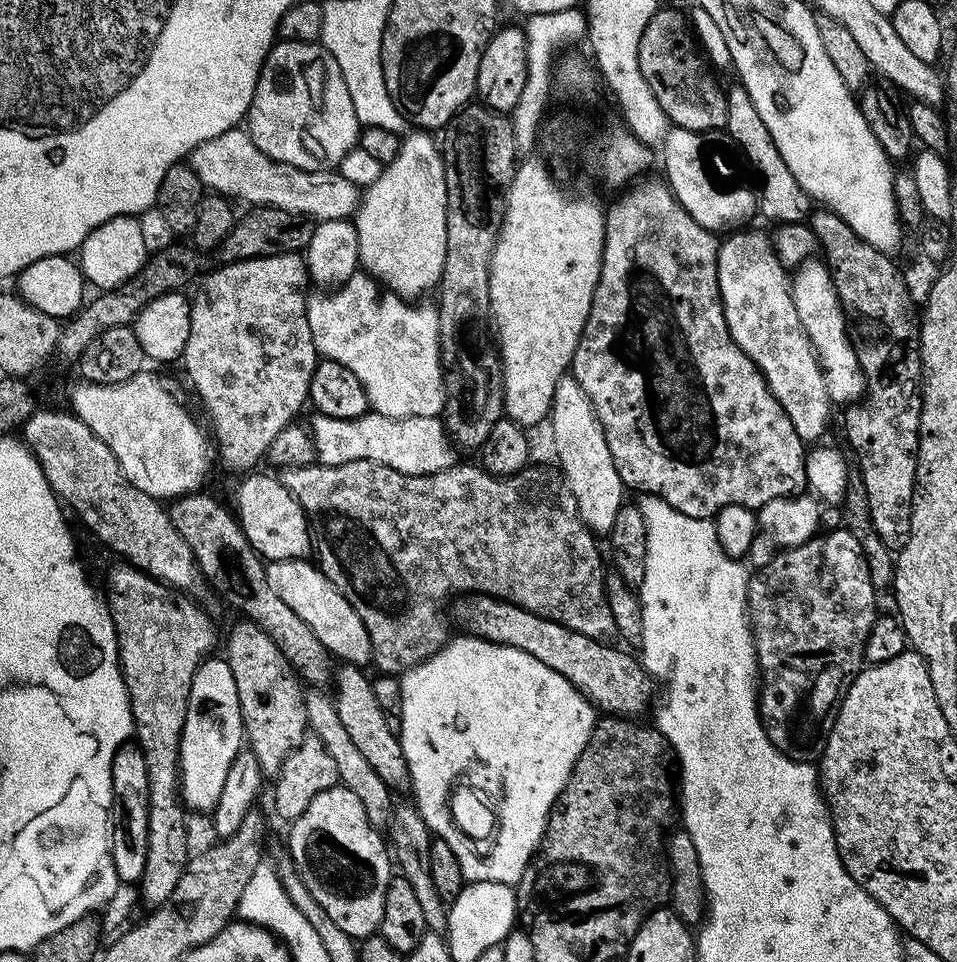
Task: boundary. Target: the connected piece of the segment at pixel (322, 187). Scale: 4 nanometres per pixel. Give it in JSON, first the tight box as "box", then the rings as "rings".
{"box":[188,126,362,222],"rings":[[[240,126],[200,143],[189,153],[188,163],[205,189],[217,195],[240,198],[252,206],[274,206],[278,210],[311,217],[316,222],[349,219],[358,208],[362,195],[361,189],[339,170],[302,170],[270,159]]]}

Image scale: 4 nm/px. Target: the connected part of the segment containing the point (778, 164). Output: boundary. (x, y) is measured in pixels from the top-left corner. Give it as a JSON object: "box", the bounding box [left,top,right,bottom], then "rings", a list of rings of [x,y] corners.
{"box":[726,82,810,224],"rings":[[[733,82],[726,88],[726,135],[735,142],[737,149],[743,152],[745,161],[760,175],[758,180],[758,212],[762,217],[776,224],[798,224],[809,215],[810,198],[798,186],[798,178],[790,174],[790,166],[782,162],[782,154],[778,154],[778,146],[770,138],[770,130],[766,130],[766,122],[754,110],[754,102],[750,102],[750,94],[746,94],[744,85]]]}

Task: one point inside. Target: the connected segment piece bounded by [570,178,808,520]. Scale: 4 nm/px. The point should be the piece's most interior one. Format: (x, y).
(688, 416)

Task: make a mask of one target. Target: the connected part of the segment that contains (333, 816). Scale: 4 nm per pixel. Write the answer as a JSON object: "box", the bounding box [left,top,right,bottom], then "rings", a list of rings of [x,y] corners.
{"box":[288,786,394,938],"rings":[[[343,786],[322,790],[310,806],[306,806],[304,813],[291,821],[290,828],[292,833],[288,836],[288,844],[292,847],[292,862],[310,894],[314,894],[314,902],[318,902],[318,906],[330,914],[332,921],[353,938],[373,935],[382,922],[382,902],[386,900],[388,881],[394,875],[394,864],[385,837],[372,825],[370,818],[366,818],[366,810],[362,810],[358,794]]]}

